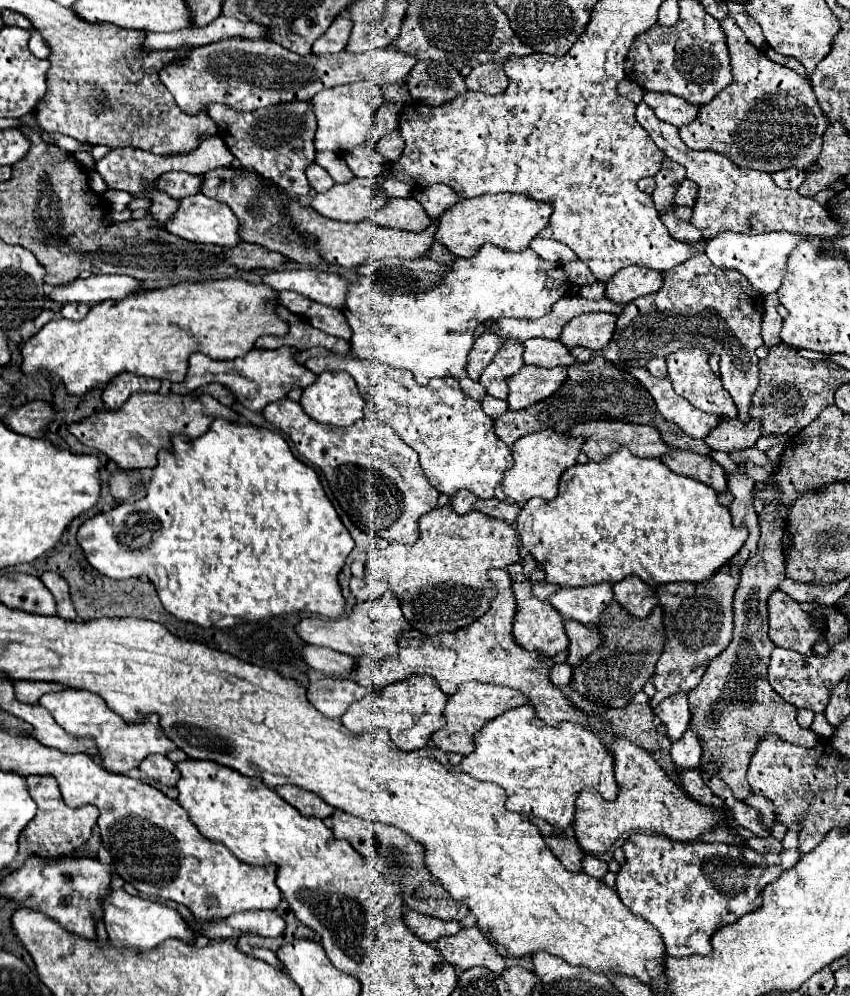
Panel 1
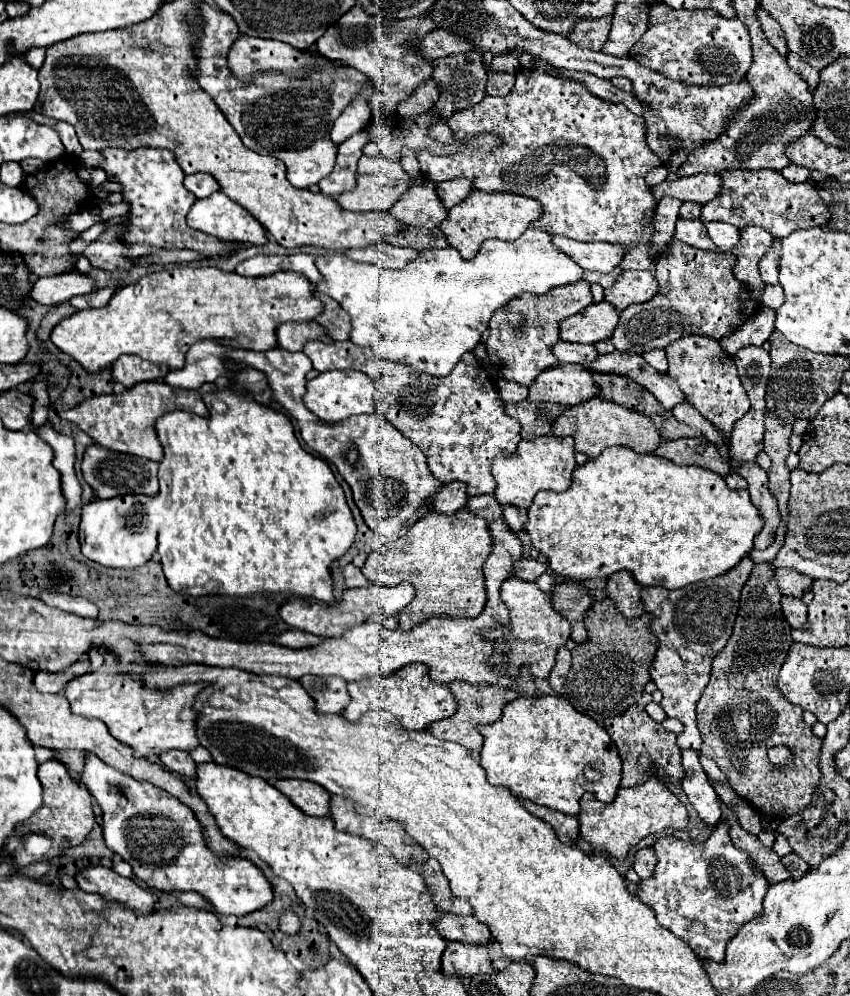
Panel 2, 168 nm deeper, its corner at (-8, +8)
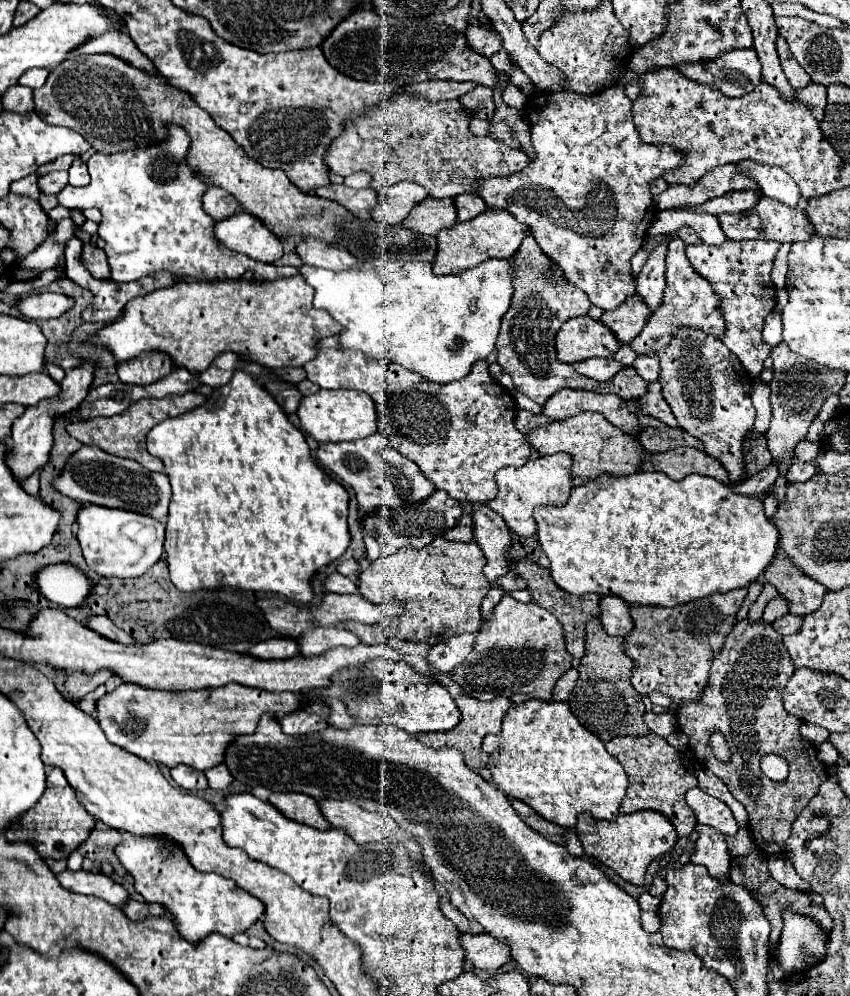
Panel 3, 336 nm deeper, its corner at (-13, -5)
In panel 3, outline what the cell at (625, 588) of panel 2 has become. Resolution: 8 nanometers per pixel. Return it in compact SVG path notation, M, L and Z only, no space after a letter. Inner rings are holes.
M603 596L599 600L599 620L609 636L627 636L633 630L629 604L617 596Z

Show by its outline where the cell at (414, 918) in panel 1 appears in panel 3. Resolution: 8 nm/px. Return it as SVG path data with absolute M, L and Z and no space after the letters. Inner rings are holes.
M461 934L461 946L465 950L465 960L469 960L475 968L495 972L497 968L511 962L511 948L505 940L497 940L495 936L483 934Z

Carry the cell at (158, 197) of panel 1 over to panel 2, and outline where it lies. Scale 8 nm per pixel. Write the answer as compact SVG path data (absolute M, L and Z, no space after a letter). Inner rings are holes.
M110 149L104 151L104 161L100 167L106 171L108 179L116 179L124 185L124 201L130 203L130 229L122 235L124 241L132 245L128 257L144 255L146 247L188 247L194 251L202 251L202 255L216 257L228 251L228 243L204 235L186 225L186 215L196 197L182 185L184 171L176 163L172 151L168 149Z

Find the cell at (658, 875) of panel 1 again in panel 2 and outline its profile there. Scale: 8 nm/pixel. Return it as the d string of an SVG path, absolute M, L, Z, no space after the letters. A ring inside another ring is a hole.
M724 823L704 843L660 837L652 849L658 863L652 877L638 881L636 897L654 909L658 923L688 943L700 959L724 961L728 939L740 925L760 915L768 881L752 867L748 851L732 845Z

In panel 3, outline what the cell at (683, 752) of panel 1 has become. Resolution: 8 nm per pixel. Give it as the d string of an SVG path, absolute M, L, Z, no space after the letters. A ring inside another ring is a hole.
M697 824L697 830L701 836L695 842L691 862L703 864L711 876L717 876L717 880L729 880L729 854L723 834L703 824Z

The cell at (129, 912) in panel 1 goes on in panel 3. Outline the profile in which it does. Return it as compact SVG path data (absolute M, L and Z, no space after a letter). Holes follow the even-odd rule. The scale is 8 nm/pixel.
M63 870L59 874L55 874L57 880L61 882L63 888L77 892L77 894L91 894L97 896L101 900L107 900L113 906L123 906L125 900L129 900L129 894L123 886L115 884L111 878L107 878L103 872L93 874L93 872L85 872L85 870Z

